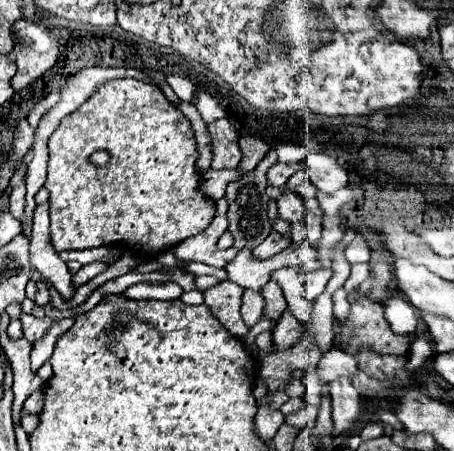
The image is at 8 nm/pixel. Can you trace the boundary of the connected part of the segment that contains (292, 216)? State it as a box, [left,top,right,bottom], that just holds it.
[278,187,304,223]

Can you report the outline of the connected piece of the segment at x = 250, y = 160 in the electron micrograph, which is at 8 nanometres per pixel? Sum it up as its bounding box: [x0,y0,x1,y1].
[240,135,270,171]

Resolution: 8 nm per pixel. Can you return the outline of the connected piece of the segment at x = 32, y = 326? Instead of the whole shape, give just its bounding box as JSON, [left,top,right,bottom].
[20,313,54,343]

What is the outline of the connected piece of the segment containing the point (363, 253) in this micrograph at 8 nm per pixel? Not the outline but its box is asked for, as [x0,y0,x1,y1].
[344,235,372,263]

